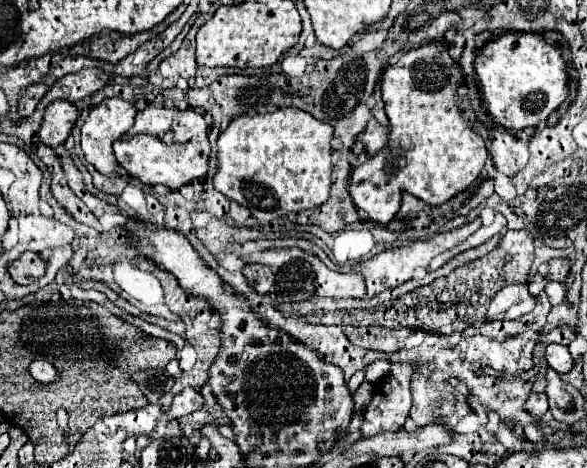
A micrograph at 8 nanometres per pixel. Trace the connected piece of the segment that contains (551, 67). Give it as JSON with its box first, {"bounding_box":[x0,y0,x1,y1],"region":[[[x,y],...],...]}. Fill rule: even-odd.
{"bounding_box":[474,32,568,130],"region":[[[508,32],[508,34],[502,34],[502,36],[490,40],[480,50],[474,66],[476,66],[476,74],[480,78],[482,96],[488,102],[488,112],[504,128],[522,130],[528,126],[538,126],[568,98],[568,68],[562,58],[562,52],[556,46],[550,46],[546,40],[538,38],[536,34]]]}

